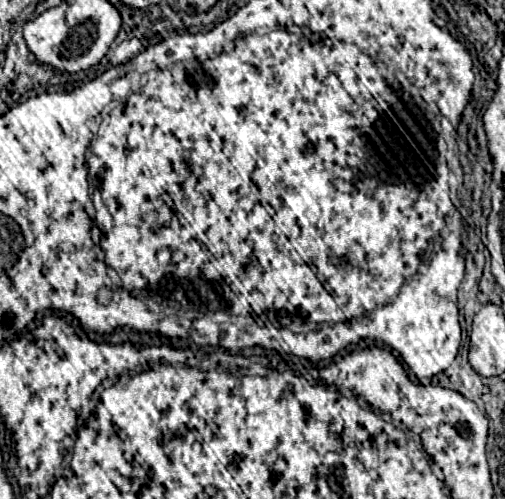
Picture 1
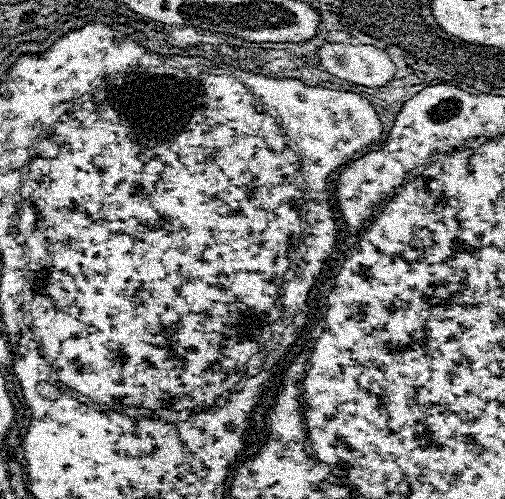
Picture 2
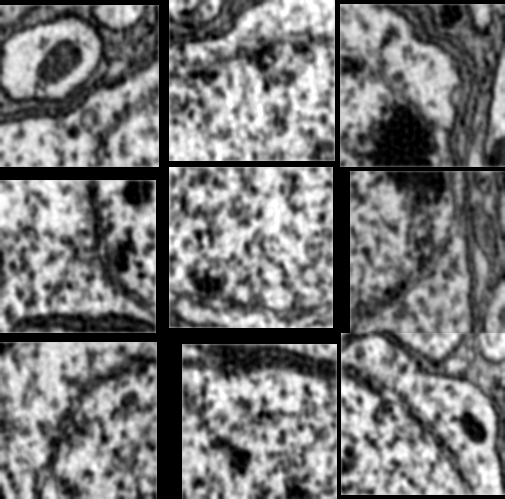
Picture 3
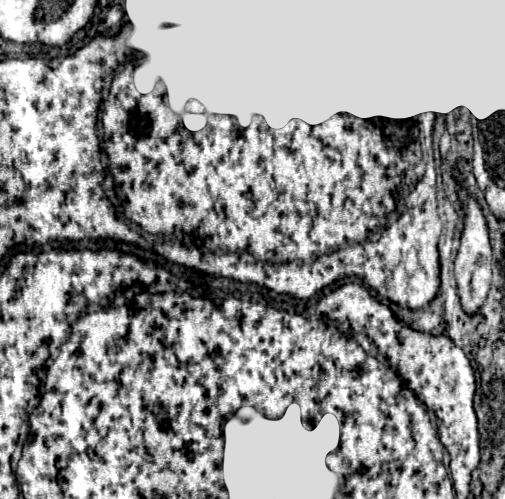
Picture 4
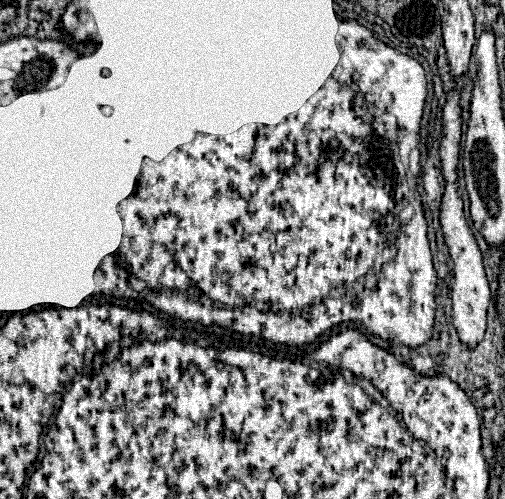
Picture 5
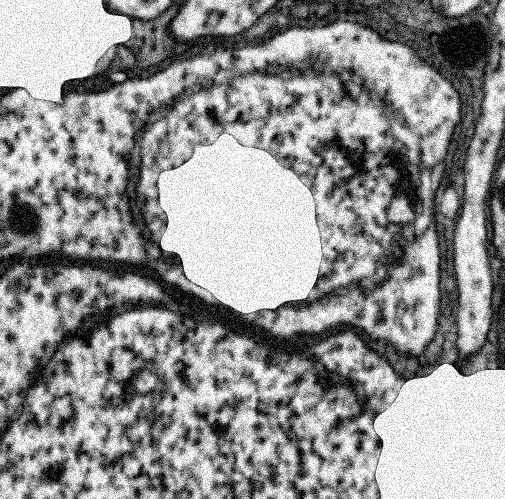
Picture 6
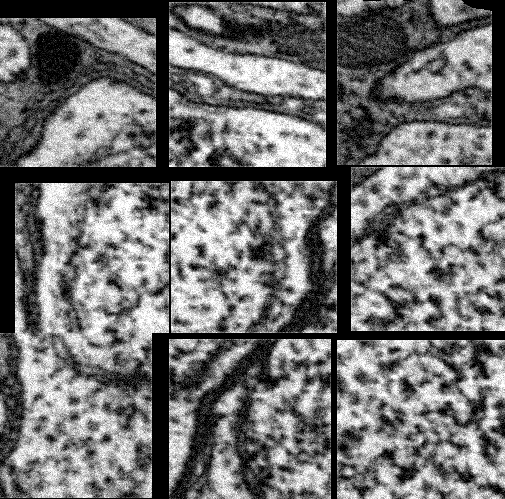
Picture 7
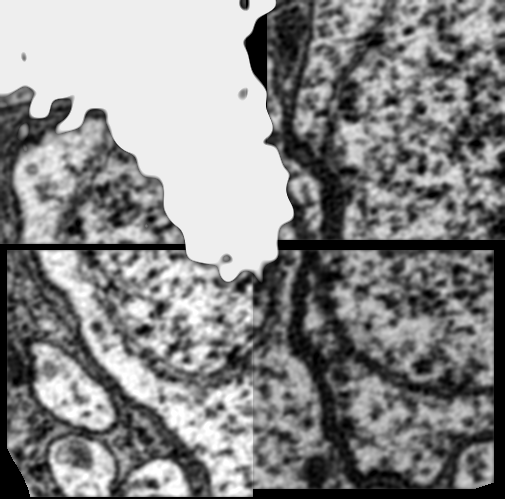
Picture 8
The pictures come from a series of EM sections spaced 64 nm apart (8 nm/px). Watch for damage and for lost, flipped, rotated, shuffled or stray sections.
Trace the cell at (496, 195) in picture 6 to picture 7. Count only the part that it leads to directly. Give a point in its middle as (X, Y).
(197, 16)

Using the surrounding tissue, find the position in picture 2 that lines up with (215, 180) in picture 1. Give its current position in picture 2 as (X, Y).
(144, 291)

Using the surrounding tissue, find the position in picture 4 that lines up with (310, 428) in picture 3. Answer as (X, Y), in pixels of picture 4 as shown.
(278, 367)

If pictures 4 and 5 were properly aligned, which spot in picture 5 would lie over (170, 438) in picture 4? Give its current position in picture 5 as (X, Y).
(176, 497)

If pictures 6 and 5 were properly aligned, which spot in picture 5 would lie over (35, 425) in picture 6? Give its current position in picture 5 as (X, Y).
(54, 466)

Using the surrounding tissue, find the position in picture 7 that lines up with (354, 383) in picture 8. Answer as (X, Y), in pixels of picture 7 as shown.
(217, 475)

